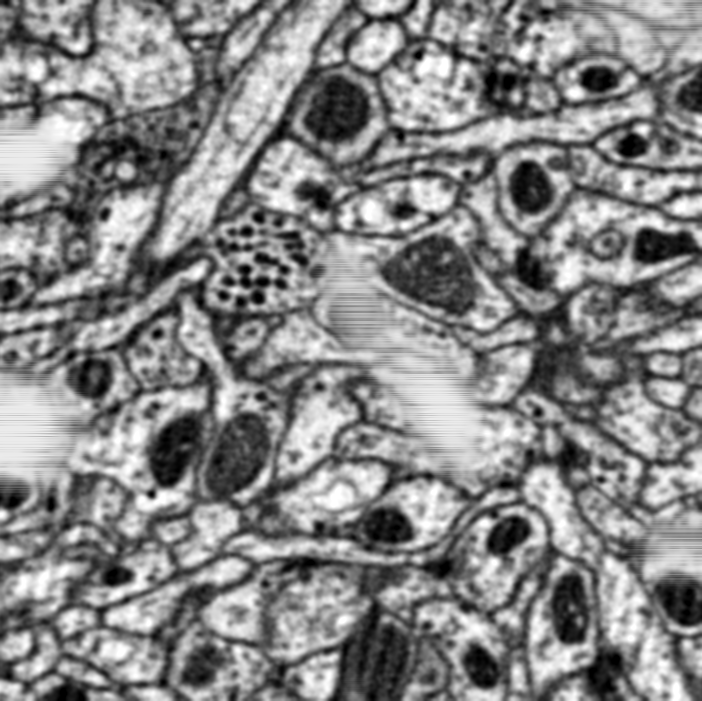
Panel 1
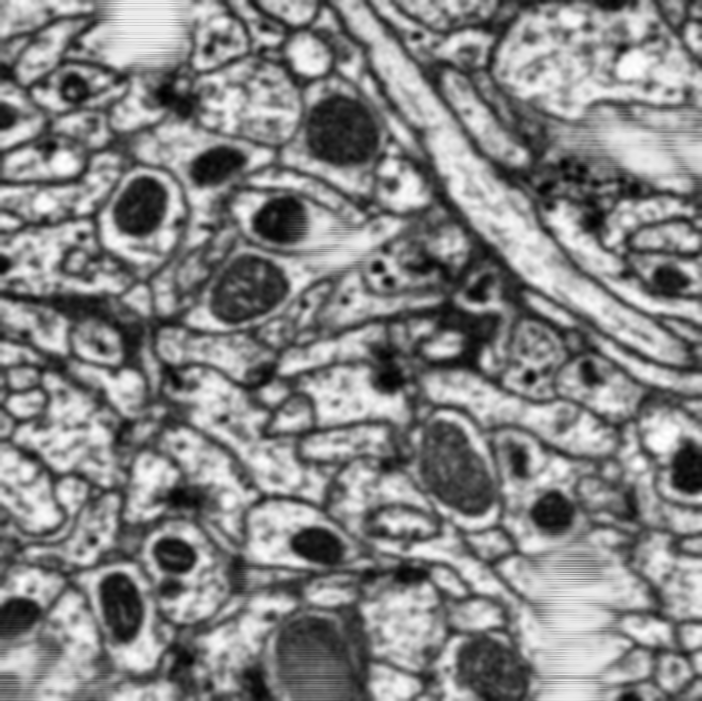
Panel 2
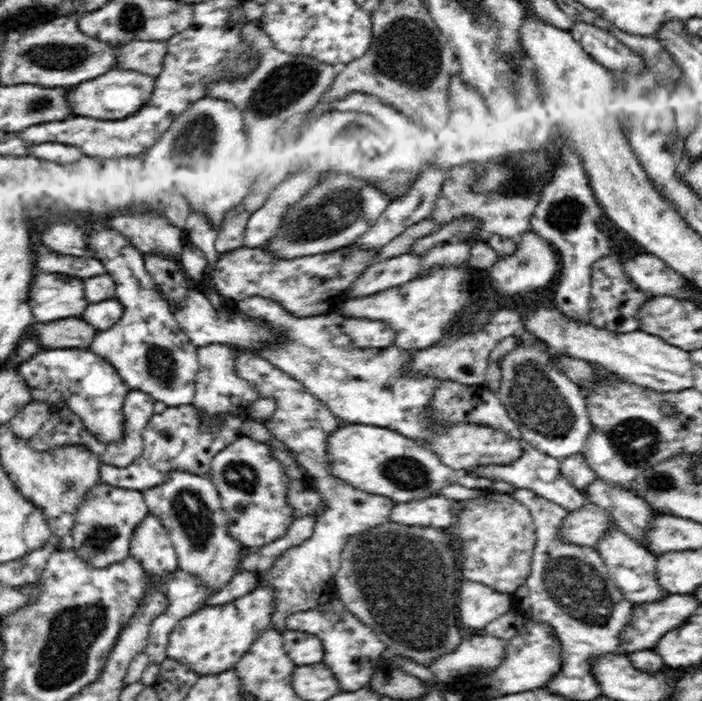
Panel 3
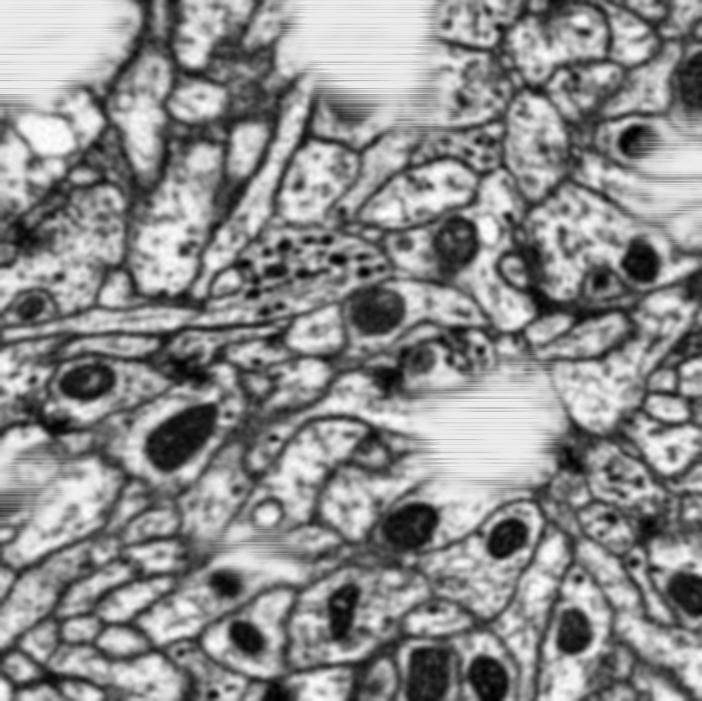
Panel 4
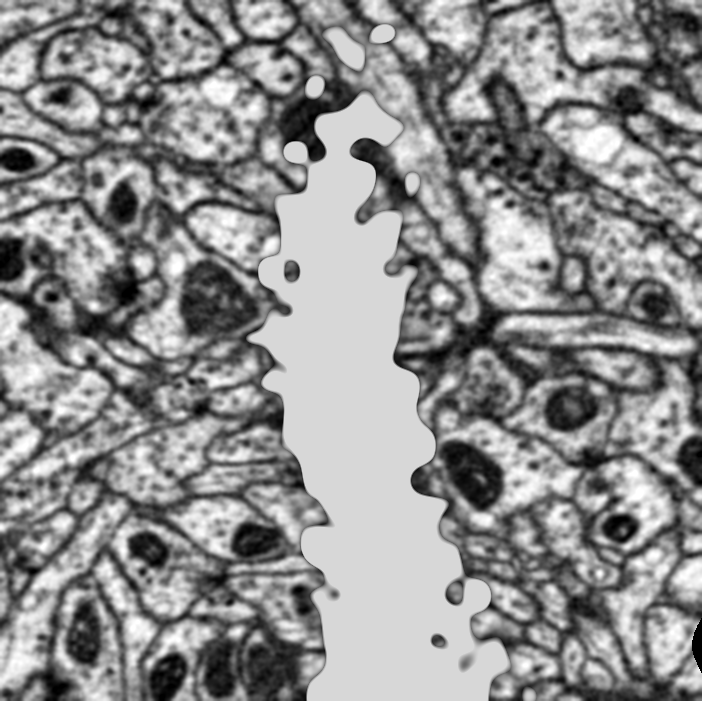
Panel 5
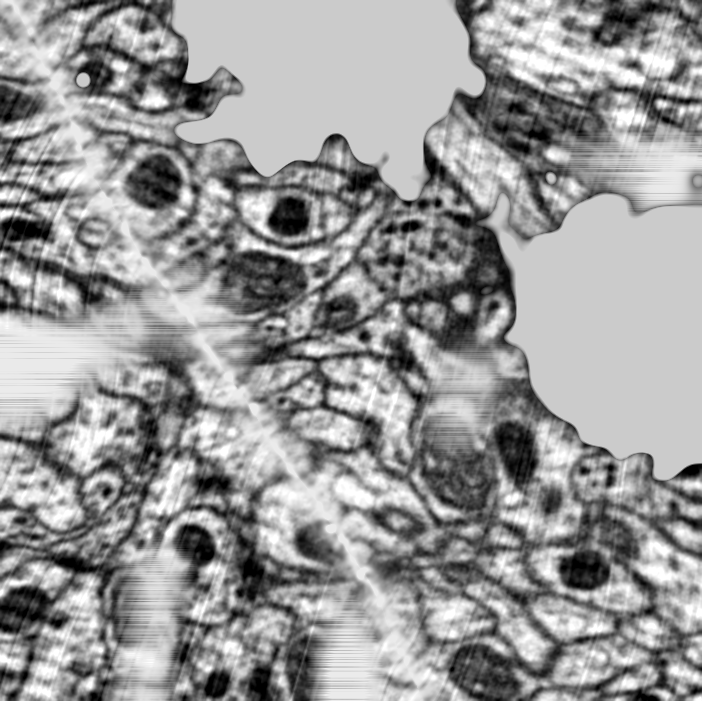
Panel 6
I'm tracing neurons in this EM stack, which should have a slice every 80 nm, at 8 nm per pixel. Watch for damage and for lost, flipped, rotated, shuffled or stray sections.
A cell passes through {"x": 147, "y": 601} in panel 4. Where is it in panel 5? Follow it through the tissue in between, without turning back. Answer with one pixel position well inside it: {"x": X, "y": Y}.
{"x": 511, "y": 600}

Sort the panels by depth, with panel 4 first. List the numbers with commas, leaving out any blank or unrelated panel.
4, 5, 1, 6, 2, 3

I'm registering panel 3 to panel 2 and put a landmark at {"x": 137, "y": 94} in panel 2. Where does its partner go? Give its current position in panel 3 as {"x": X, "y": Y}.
{"x": 201, "y": 26}

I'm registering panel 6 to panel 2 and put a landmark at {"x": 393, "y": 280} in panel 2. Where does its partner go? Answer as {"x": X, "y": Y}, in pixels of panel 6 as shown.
{"x": 399, "y": 255}

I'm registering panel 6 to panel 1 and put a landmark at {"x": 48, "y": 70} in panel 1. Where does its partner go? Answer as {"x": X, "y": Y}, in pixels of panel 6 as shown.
{"x": 645, "y": 63}

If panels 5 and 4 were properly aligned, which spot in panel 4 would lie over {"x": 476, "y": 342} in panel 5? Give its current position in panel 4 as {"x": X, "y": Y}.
{"x": 190, "y": 319}

